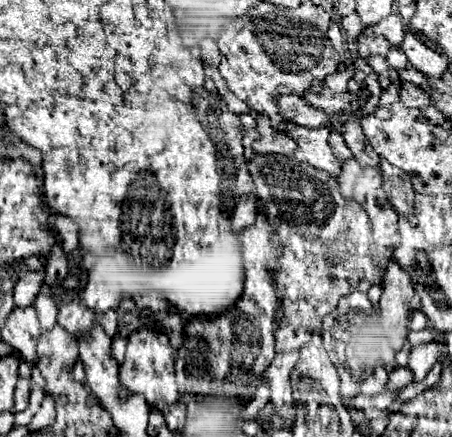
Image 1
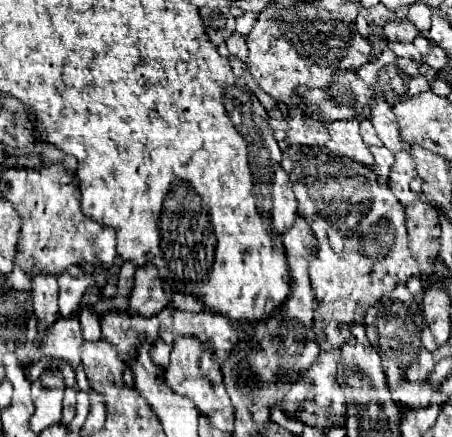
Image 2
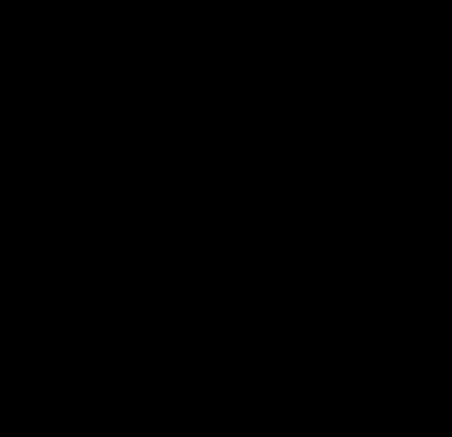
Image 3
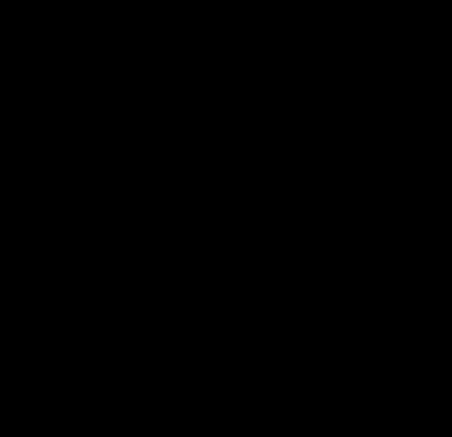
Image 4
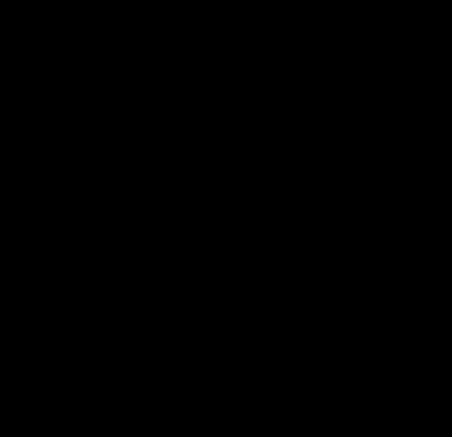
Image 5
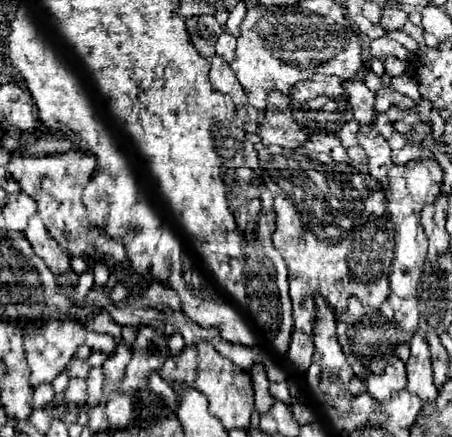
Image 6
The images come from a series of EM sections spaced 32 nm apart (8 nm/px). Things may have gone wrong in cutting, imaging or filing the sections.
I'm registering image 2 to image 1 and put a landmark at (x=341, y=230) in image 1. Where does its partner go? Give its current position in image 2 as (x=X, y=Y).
(x=379, y=220)

